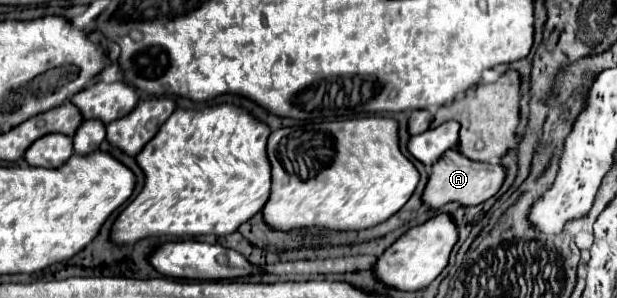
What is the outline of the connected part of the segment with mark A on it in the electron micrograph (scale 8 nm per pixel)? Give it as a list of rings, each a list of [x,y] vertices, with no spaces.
[[[447,151],[447,153],[443,153],[443,157],[435,165],[431,165],[429,179],[423,189],[421,201],[429,209],[439,209],[447,203],[459,203],[461,207],[473,207],[473,205],[479,205],[485,199],[493,197],[499,191],[503,177],[505,177],[505,169],[501,165],[471,161],[463,155],[459,155],[457,151]]]

